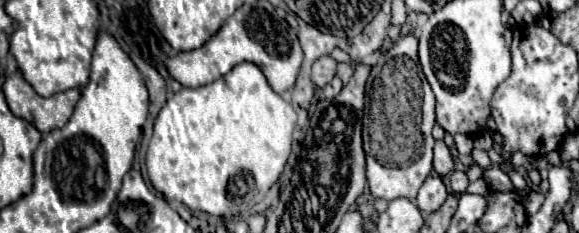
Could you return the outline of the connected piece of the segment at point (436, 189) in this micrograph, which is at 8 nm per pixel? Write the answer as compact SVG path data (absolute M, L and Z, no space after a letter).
M429 176L425 180L425 184L421 186L419 194L417 194L417 206L421 212L435 212L441 208L441 204L445 202L447 198L447 190L445 190L445 184L441 180L441 176Z

